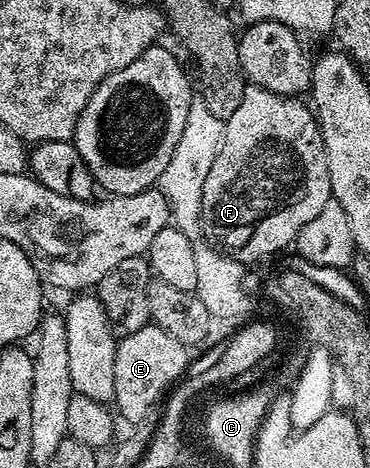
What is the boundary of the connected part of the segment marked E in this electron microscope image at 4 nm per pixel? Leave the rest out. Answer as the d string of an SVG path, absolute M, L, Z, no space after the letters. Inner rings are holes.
M154 322L133 334L123 336L115 345L113 366L114 407L118 415L134 426L145 414L156 411L157 405L174 389L189 368L188 345L177 342L173 334L165 334ZM159 400L159 401L158 401ZM155 403L157 403L155 405Z

